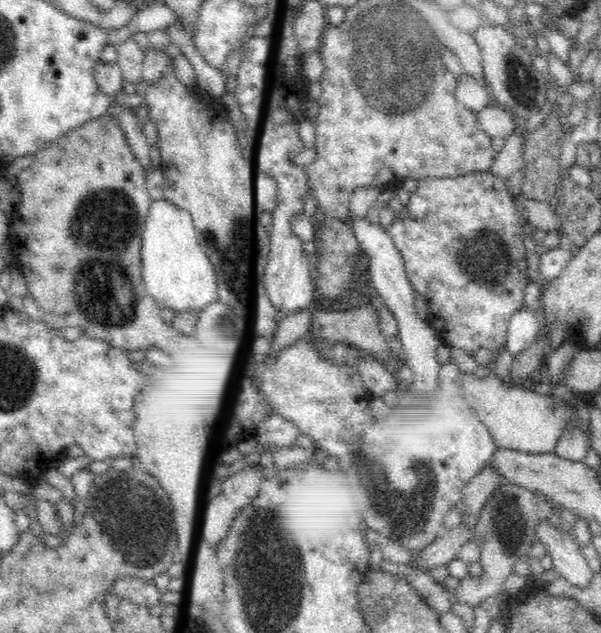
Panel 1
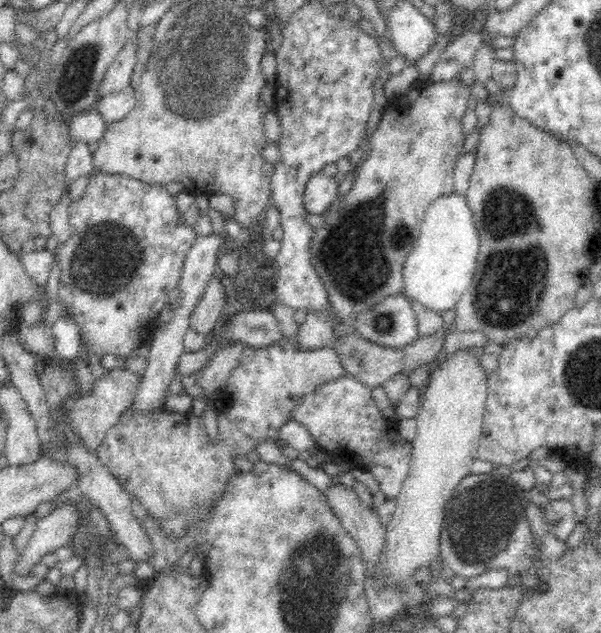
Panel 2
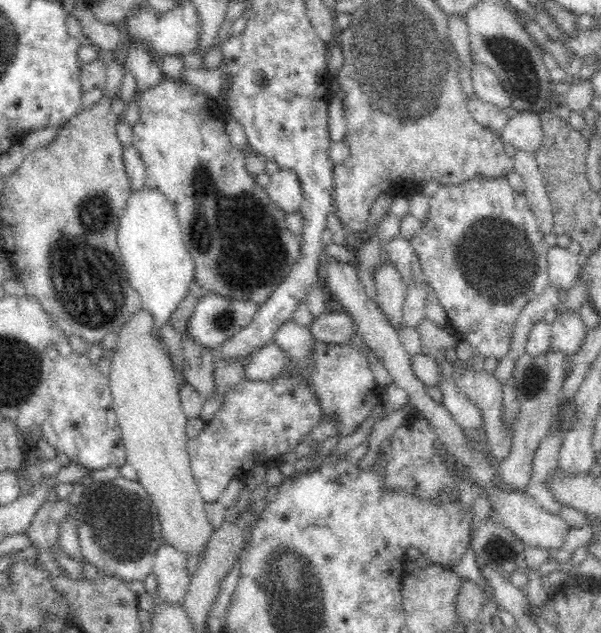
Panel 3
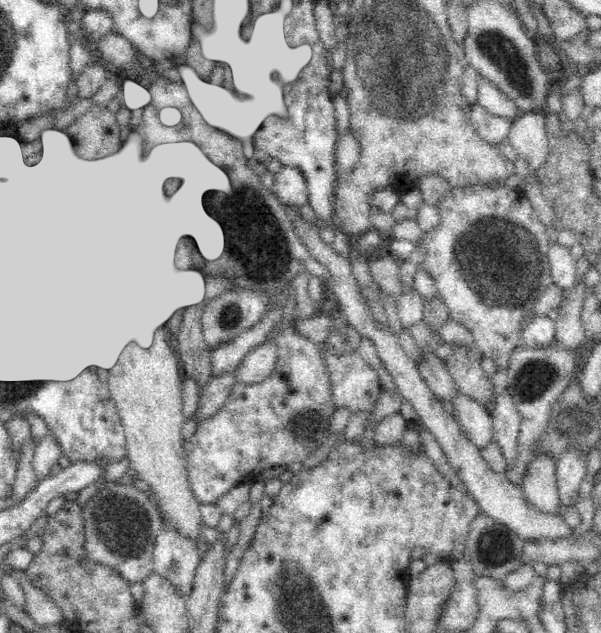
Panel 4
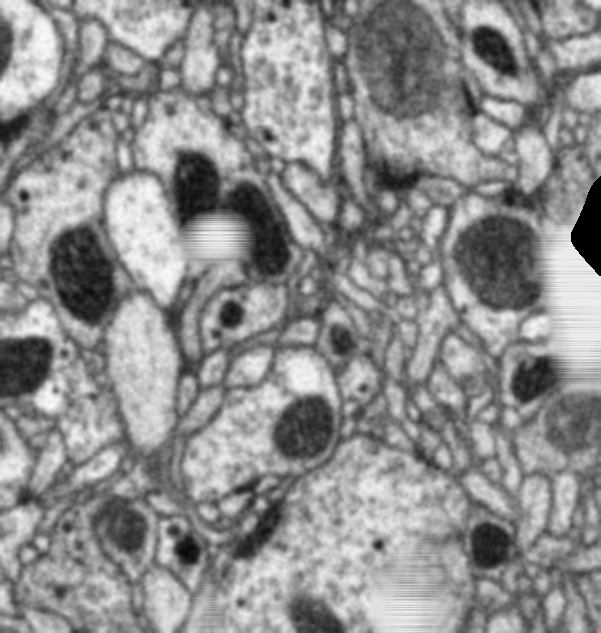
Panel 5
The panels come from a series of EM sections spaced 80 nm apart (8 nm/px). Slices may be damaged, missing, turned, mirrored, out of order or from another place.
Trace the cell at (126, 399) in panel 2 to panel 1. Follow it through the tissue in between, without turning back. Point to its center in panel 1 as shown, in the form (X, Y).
(518, 420)

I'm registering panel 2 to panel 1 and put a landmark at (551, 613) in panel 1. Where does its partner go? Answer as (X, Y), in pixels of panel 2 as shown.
(46, 613)

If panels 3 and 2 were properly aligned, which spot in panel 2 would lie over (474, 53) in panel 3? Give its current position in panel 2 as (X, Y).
(126, 53)

